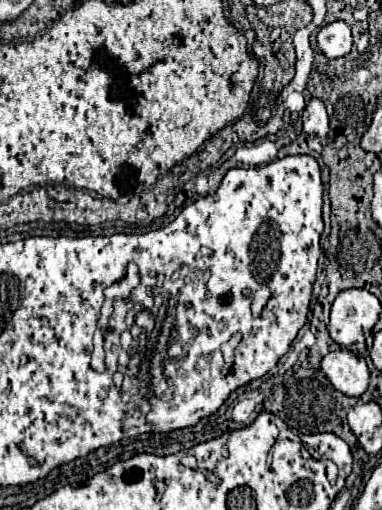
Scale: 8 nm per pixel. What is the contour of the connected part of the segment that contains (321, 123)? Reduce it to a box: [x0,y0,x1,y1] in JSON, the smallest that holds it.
[302,98,328,136]

